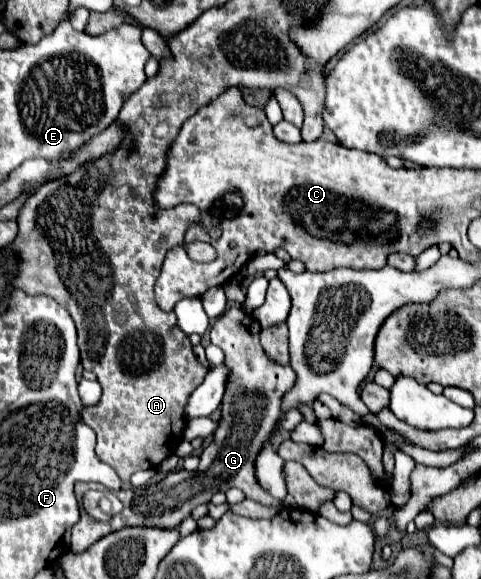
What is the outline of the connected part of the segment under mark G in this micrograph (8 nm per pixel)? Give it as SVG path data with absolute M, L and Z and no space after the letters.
M233 306L225 314L221 314L211 328L211 342L217 344L225 352L225 364L231 368L229 384L223 396L223 414L219 420L219 428L215 430L211 442L201 452L201 462L195 472L175 470L169 472L161 482L153 486L143 486L137 490L127 488L119 490L119 498L123 502L121 514L115 514L109 522L97 522L83 508L83 494L89 490L85 482L75 484L75 496L79 502L81 518L73 526L71 534L71 552L83 552L99 538L117 532L127 526L143 526L143 528L175 528L179 526L189 512L205 502L211 502L211 496L217 492L229 490L231 486L241 488L247 498L277 508L281 500L271 496L255 476L255 458L261 452L265 440L277 426L279 420L279 404L283 394L287 394L295 384L295 370L291 366L279 366L267 360L261 344L259 344L259 324L241 308Z

